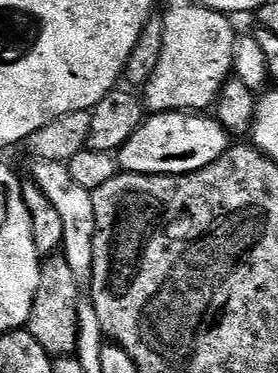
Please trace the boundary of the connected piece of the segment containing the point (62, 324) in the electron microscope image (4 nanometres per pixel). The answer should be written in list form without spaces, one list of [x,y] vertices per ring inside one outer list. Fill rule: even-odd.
[[[55,253],[48,259],[46,256],[42,260],[41,281],[26,330],[37,337],[39,344],[52,357],[67,357],[74,352],[75,340],[79,337],[79,287],[81,281],[73,273],[73,269],[69,269],[69,261],[62,253]]]

